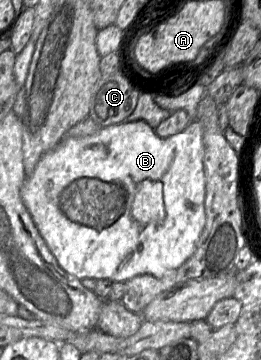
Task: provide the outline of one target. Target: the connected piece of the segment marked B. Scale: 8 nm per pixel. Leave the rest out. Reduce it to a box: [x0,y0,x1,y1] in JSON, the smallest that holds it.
[21,120,206,282]

